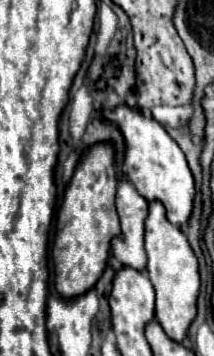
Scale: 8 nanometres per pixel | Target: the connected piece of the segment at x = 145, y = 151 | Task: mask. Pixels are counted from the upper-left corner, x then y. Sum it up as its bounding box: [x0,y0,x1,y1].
[105,106,195,228]

